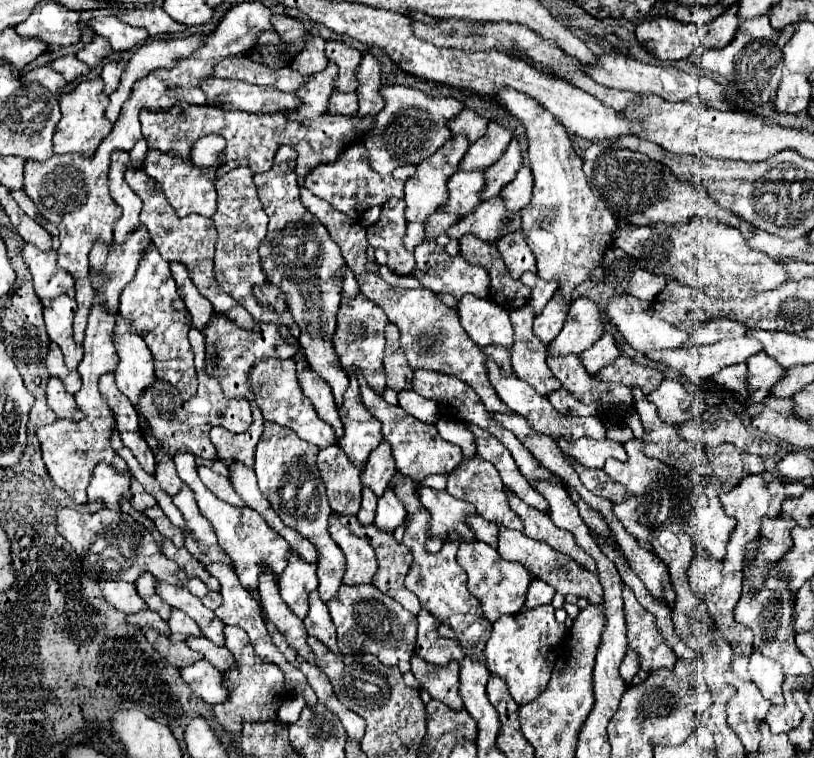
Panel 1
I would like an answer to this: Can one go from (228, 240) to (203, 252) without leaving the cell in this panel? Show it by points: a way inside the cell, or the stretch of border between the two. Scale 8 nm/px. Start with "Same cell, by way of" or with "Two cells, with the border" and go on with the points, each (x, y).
Two cells, with the border (211, 218), (218, 232), (216, 250), (214, 253), (214, 275), (217, 279), (217, 284), (223, 292), (230, 294), (253, 317)

